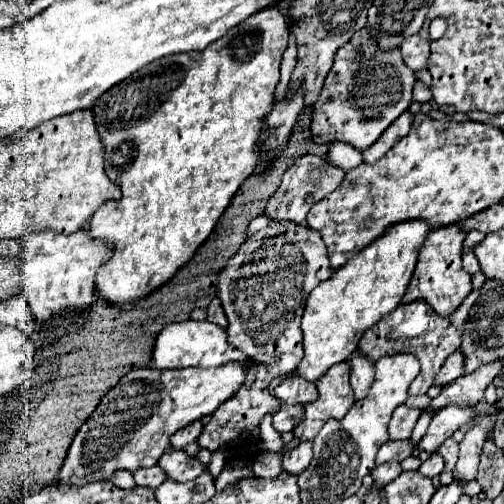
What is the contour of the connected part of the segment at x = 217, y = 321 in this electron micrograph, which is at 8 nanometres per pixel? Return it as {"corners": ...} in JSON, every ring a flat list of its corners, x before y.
{"corners":[[214,299,210,305,208,305,208,315,206,315,206,321,210,321,210,323,214,323,214,325,220,325,220,327,224,327,226,329,226,315,224,315,224,311,222,311,222,305,218,303,218,299]]}

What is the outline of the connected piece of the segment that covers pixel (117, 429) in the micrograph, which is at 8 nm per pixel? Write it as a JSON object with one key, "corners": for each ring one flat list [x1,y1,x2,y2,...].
{"corners":[[226,363,224,367,188,367,180,371,134,369,98,403,96,411,76,433,66,461,58,473,62,485,84,485,110,477,116,469,136,471,156,465,160,455,170,447,170,435,188,423,212,415,218,405,230,399,244,383,248,373,256,373,260,363]]}

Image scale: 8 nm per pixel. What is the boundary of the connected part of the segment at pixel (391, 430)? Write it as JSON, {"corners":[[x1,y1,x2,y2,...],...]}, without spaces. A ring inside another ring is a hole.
{"corners":[[396,407,396,411,392,413,392,419,388,423,388,435,390,439,408,439,416,419,420,417,422,409,410,409,410,407]]}

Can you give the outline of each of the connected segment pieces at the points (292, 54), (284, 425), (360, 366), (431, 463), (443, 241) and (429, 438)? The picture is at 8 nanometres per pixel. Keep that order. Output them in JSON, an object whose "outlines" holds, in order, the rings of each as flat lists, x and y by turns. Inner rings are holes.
{"outlines":[[[290,33,290,41,288,41,288,49,284,53,284,61,282,61,282,79,278,83,278,89,276,89,276,97,282,99,286,95,286,87,290,83,290,75,292,75,292,69,296,67,296,51,298,51,298,45,296,45,296,37]],[[280,405,280,411,276,411,276,413,272,415,272,425,274,425,274,429,276,429,278,433,292,431,294,425,302,419,302,413,304,413,302,405,292,405,292,407]],[[356,351,352,355,352,359,348,359,346,363,352,367,350,383,356,393,356,399,362,399,374,381,374,363,368,363,368,359,364,359,364,355,360,355,360,351]],[[434,453,434,455,430,455,430,459,428,459,428,461,424,461,424,463,420,465,420,469,418,469,418,471,420,471,424,477,436,477,436,475,440,475,442,467,444,467,442,457]],[[446,225,432,229,428,239,424,241,418,263,414,269,414,275,408,283,408,289,404,293,402,303,412,303,412,301,426,301,438,315,448,317,454,313,454,309,464,301,464,297,472,291,472,275,462,269,462,241,466,233,460,231,456,225]],[[446,407,436,411,426,435,418,443,418,449,434,453,456,429,466,425,474,415,476,411,472,407]]]}

